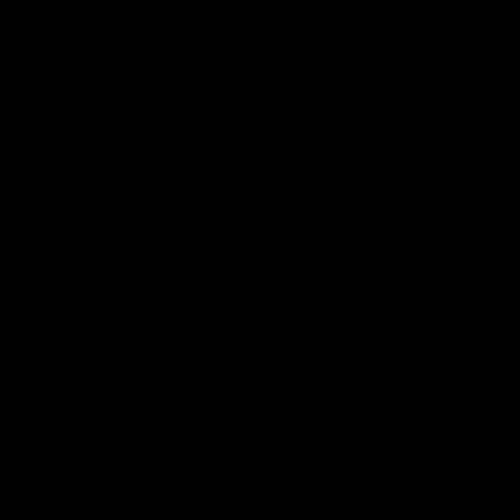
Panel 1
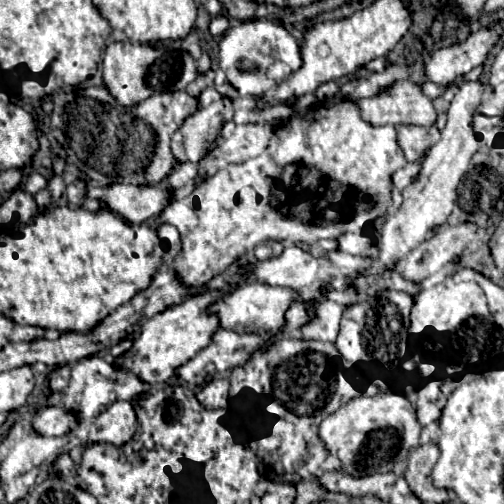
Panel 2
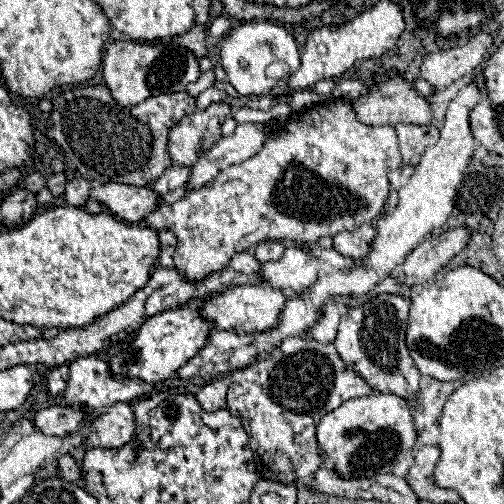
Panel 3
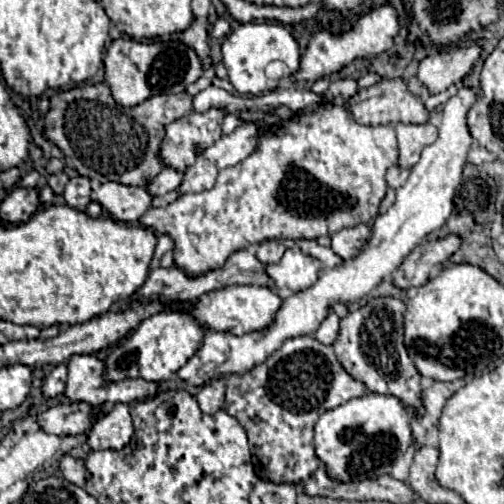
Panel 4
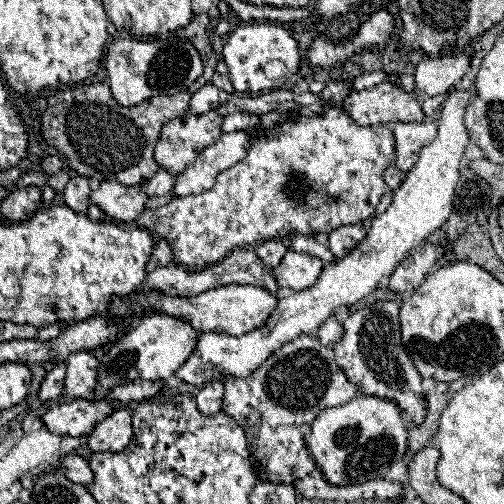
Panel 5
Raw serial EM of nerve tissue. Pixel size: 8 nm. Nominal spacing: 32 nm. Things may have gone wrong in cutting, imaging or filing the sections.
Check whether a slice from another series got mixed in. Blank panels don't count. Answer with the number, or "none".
none

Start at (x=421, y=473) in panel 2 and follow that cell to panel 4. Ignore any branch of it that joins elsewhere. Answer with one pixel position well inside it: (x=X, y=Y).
(x=422, y=480)

